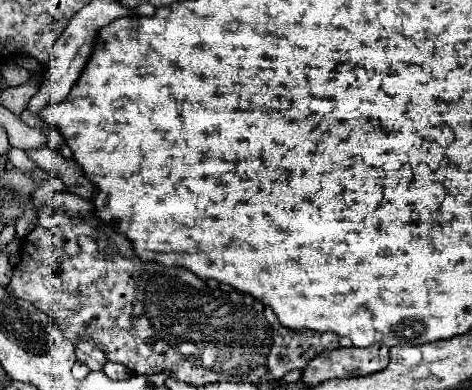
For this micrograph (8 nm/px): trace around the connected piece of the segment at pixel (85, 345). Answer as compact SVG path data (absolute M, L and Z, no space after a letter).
M76 340L76 358L92 370L102 370L108 362L104 348L100 348L100 344L92 344L92 340Z

